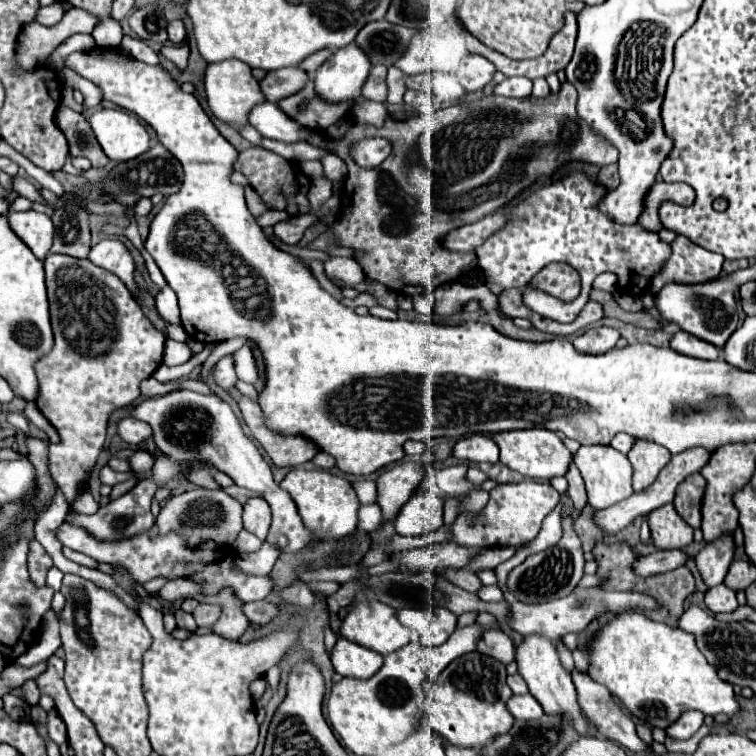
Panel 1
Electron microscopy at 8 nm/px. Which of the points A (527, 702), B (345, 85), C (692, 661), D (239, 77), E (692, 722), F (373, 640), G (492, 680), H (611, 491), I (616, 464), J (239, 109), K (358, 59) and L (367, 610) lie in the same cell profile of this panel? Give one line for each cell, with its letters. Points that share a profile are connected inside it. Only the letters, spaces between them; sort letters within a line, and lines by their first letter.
A
B K
C
D J
E
F L
G
H I

